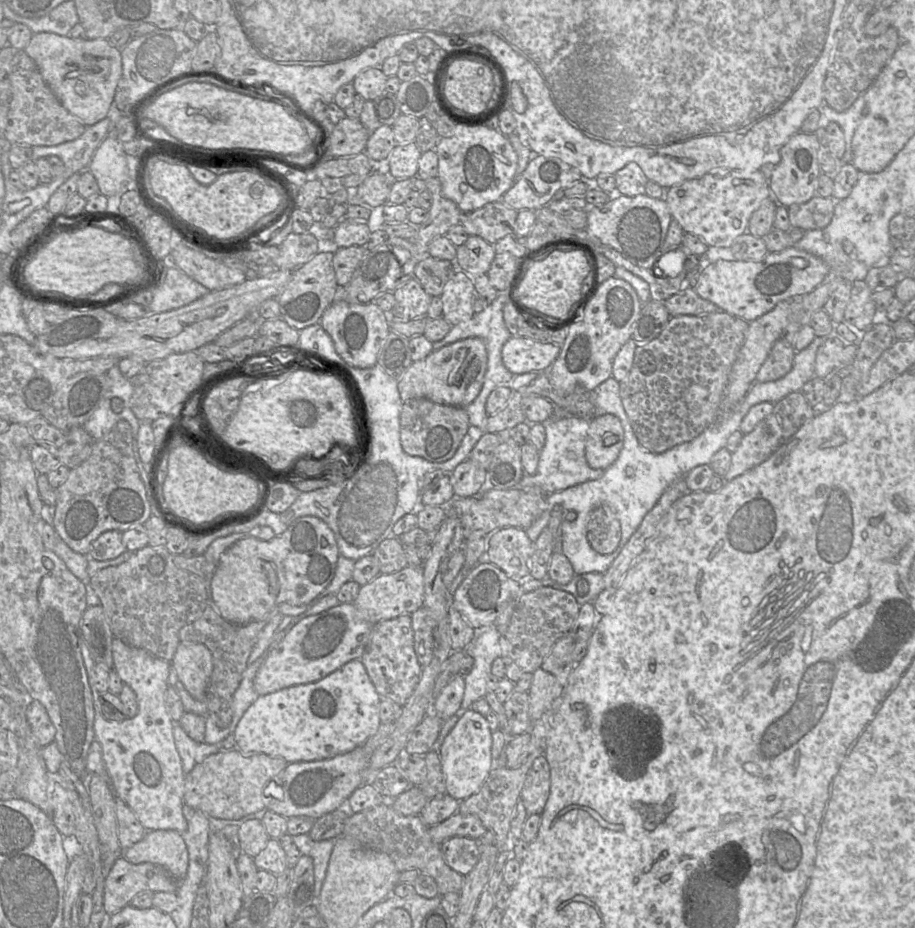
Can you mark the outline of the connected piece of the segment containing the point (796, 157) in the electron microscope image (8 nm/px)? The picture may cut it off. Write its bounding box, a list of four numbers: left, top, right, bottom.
[769,132,822,208]

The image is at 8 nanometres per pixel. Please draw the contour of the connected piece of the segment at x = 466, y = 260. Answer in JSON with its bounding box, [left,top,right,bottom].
[456,236,496,276]

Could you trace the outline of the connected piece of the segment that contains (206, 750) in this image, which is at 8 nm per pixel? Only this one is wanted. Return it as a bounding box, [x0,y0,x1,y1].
[173,721,219,774]

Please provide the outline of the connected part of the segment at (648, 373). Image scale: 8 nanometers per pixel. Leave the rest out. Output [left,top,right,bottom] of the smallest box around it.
[619,311,749,453]

